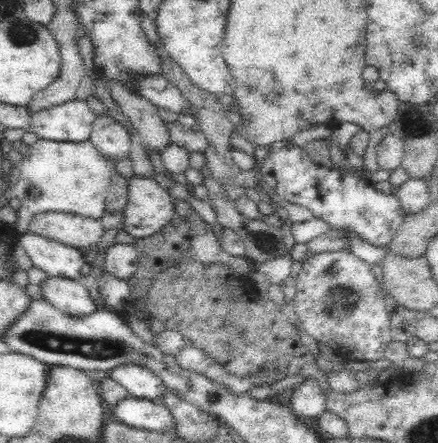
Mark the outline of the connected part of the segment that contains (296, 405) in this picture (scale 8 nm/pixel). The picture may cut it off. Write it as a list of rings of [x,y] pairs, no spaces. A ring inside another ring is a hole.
[[[305,378],[295,388],[289,407],[298,417],[316,418],[326,411],[325,404],[326,393],[320,387],[317,378]]]

